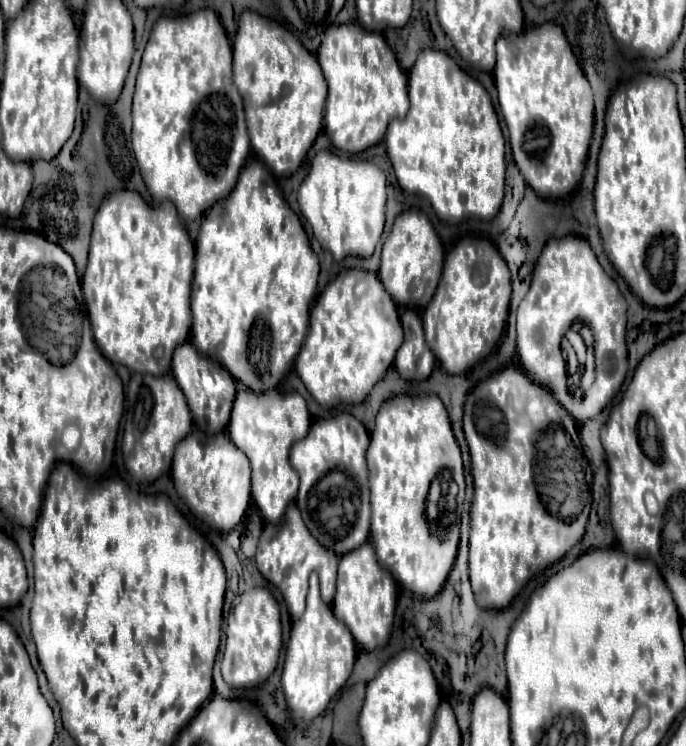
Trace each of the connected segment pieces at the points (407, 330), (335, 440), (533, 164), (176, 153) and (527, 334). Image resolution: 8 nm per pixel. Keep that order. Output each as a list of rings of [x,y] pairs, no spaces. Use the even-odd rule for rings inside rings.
[[[406,308],[400,316],[404,328],[404,342],[396,352],[394,366],[404,380],[426,380],[436,364],[434,354],[424,342],[424,330],[420,316]]]
[[[348,412],[330,420],[316,420],[304,440],[296,442],[290,452],[290,464],[300,476],[296,506],[302,512],[310,534],[336,556],[360,548],[368,542],[370,532],[370,490],[366,470],[366,428]]]
[[[544,24],[522,34],[504,34],[496,42],[496,54],[494,82],[520,174],[542,198],[568,196],[580,184],[586,166],[594,98],[562,28]]]
[[[198,10],[198,12],[188,14],[188,16],[180,16],[180,18],[166,18],[164,16],[152,28],[146,50],[142,54],[140,72],[136,78],[136,92],[134,92],[134,106],[132,106],[132,150],[134,150],[142,180],[146,184],[150,196],[156,202],[164,202],[164,200],[172,202],[176,206],[178,214],[186,220],[194,220],[194,218],[202,216],[212,204],[216,204],[218,200],[226,198],[232,192],[232,188],[240,176],[240,170],[244,168],[244,164],[250,158],[250,138],[248,138],[248,130],[246,130],[242,98],[232,82],[232,46],[230,46],[230,40],[226,38],[226,32],[220,26],[220,22],[212,10]]]
[[[576,236],[550,240],[534,268],[532,286],[518,306],[518,358],[522,370],[538,384],[552,392],[578,424],[596,418],[606,404],[620,392],[628,372],[626,350],[626,300],[616,282],[606,276],[590,244]],[[572,322],[584,322],[596,336],[596,382],[592,392],[582,400],[568,394],[566,366],[560,344]]]

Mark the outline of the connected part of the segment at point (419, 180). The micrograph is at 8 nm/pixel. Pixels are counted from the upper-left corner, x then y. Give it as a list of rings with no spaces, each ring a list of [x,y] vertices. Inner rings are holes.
[[[422,50],[408,74],[410,112],[402,120],[392,120],[384,136],[386,154],[392,162],[398,186],[408,194],[424,196],[442,222],[458,224],[466,218],[492,220],[504,198],[504,136],[484,86],[470,78],[458,64],[440,50]]]

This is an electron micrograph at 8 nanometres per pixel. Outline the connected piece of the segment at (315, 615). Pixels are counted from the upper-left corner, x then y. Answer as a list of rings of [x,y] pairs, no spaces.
[[[312,574],[308,598],[306,598],[306,612],[292,626],[288,648],[286,648],[284,672],[282,672],[284,698],[294,718],[302,722],[310,722],[326,710],[334,694],[346,684],[356,660],[356,652],[358,650],[354,638],[350,636],[350,630],[344,624],[338,624],[330,606],[322,602],[318,576]]]

